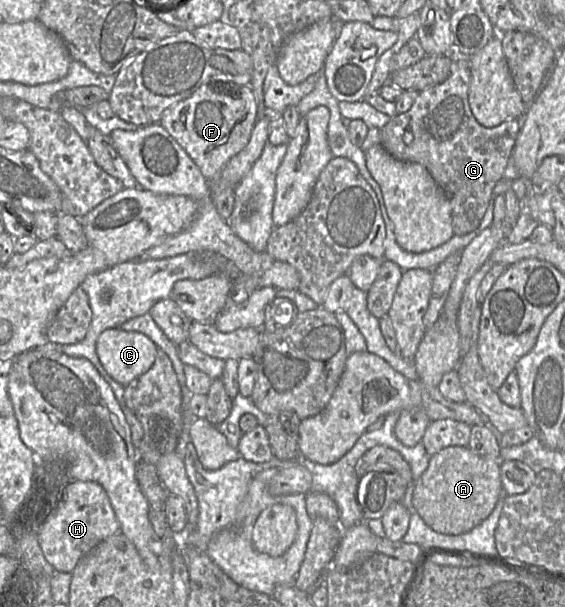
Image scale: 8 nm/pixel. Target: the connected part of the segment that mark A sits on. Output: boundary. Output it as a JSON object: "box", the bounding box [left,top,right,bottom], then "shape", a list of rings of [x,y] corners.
{"box":[412,446,501,535],"shape":[[[450,446],[431,456],[425,472],[413,481],[412,505],[434,531],[458,535],[472,530],[491,514],[501,491],[498,461],[482,458],[469,447]]]}

